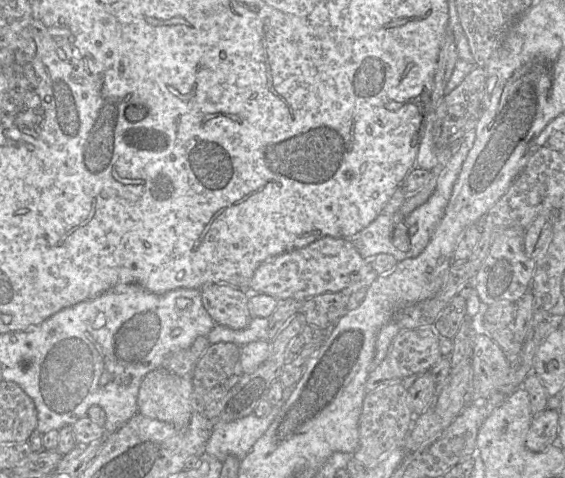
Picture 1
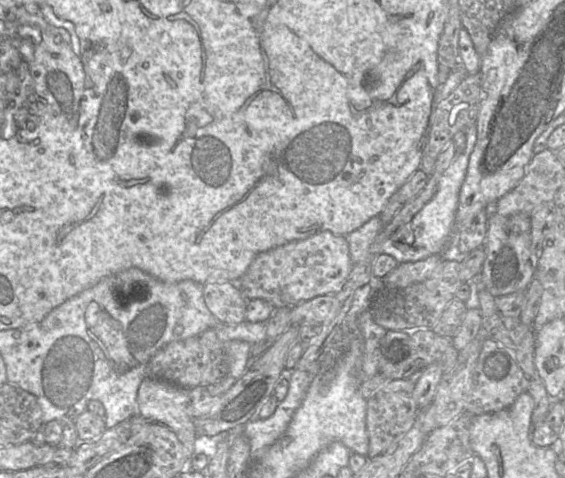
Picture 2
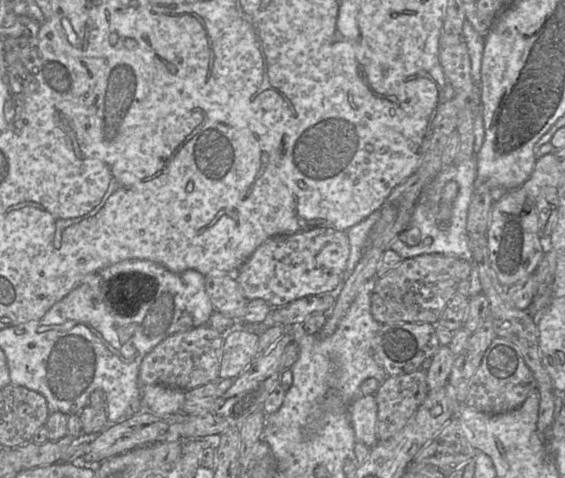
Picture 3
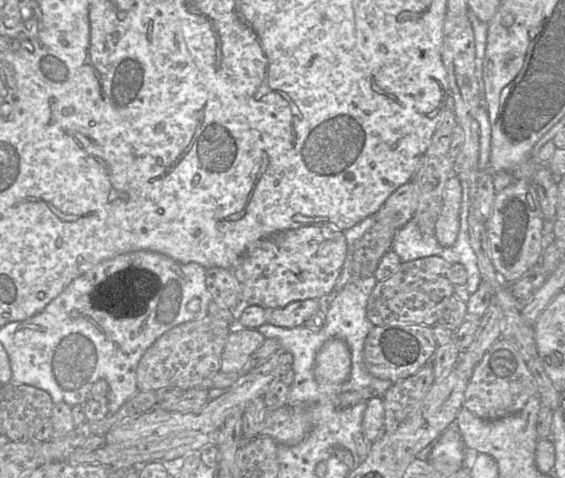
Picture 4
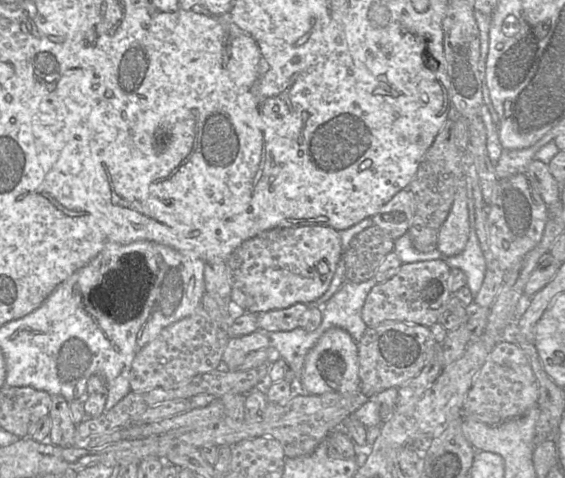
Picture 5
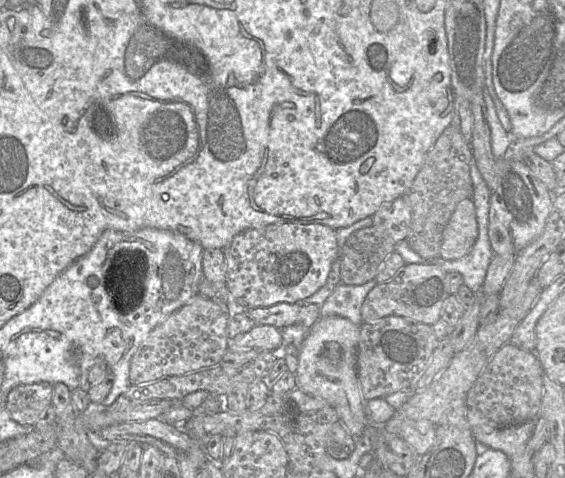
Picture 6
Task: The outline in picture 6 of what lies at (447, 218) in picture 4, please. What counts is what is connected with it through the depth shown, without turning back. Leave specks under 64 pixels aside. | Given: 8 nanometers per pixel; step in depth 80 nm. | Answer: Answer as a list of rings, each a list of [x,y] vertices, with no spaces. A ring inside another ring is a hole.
[[[472,198],[460,201],[443,231],[440,257],[456,260],[467,255],[478,236],[475,204]]]

